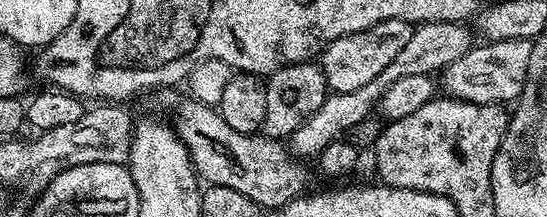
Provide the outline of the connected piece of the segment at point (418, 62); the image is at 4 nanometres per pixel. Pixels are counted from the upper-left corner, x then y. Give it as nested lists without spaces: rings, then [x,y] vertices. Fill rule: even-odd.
[[[456,21],[421,22],[413,30],[411,38],[405,43],[398,57],[388,67],[385,67],[384,71],[380,71],[370,83],[360,87],[359,90],[344,91],[343,93],[331,92],[327,95],[319,110],[293,133],[293,150],[306,159],[311,159],[310,157],[316,156],[317,153],[325,154],[332,142],[345,138],[351,132],[351,129],[356,127],[356,123],[360,123],[361,120],[375,112],[376,106],[386,96],[386,92],[401,77],[413,73],[434,75],[445,70],[446,66],[451,65],[456,59],[464,56],[472,48],[470,27],[469,24]]]

